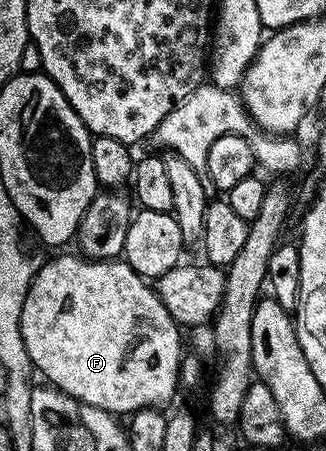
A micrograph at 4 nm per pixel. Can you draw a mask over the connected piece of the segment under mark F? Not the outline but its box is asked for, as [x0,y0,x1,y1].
[21,254,185,417]

